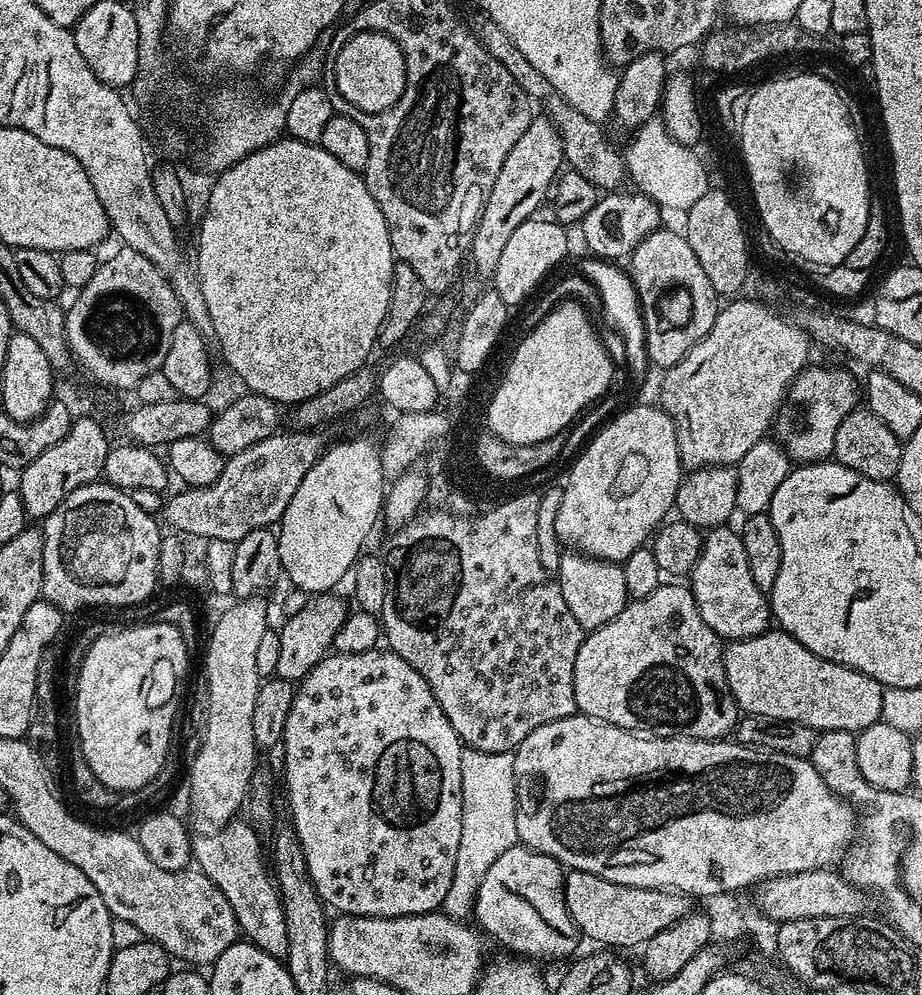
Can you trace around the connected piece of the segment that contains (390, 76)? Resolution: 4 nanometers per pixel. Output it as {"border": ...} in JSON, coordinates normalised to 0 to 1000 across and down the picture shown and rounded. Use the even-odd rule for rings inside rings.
{"border":[[[393,31],[383,33],[368,47],[363,58],[368,93],[395,114],[414,114],[425,109],[439,89],[439,58],[434,44],[416,32]]]}

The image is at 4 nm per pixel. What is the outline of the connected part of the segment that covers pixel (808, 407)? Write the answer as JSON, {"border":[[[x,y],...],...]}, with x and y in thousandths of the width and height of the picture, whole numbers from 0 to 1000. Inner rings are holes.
{"border":[[[874,368],[855,388],[849,409],[839,423],[839,441],[849,450],[856,463],[864,467],[896,462],[905,452],[905,436],[913,420],[922,416],[935,402],[935,390],[915,370],[881,370]]]}

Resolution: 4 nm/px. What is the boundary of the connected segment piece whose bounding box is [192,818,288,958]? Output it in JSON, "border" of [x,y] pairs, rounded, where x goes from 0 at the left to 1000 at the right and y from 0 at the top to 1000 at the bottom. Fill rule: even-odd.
{"border":[[[253,822],[240,828],[233,834],[226,834],[222,840],[215,839],[208,845],[210,868],[216,875],[223,878],[245,898],[249,915],[258,927],[264,944],[271,949],[279,949],[289,959],[312,960],[312,936],[308,908],[299,891],[296,877],[286,869],[289,852],[282,849],[283,837],[268,823]]]}

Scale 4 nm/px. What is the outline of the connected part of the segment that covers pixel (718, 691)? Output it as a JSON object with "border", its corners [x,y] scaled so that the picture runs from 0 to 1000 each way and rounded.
{"border":[[[718,585],[709,597],[701,597],[695,603],[682,602],[670,621],[657,625],[657,629],[641,632],[634,638],[623,665],[626,713],[634,720],[656,724],[680,736],[706,741],[784,744],[797,733],[800,723],[798,704],[790,696],[785,677],[785,653],[781,638],[761,625],[749,590],[742,585]]]}

